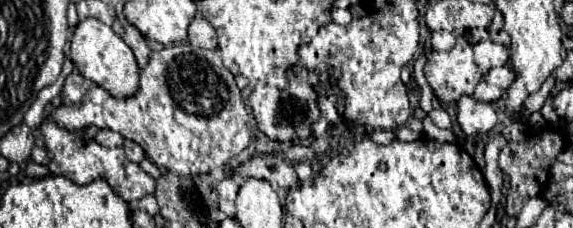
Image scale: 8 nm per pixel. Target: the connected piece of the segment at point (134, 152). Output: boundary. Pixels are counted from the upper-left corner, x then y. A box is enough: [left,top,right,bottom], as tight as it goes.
[124,139,146,163]

